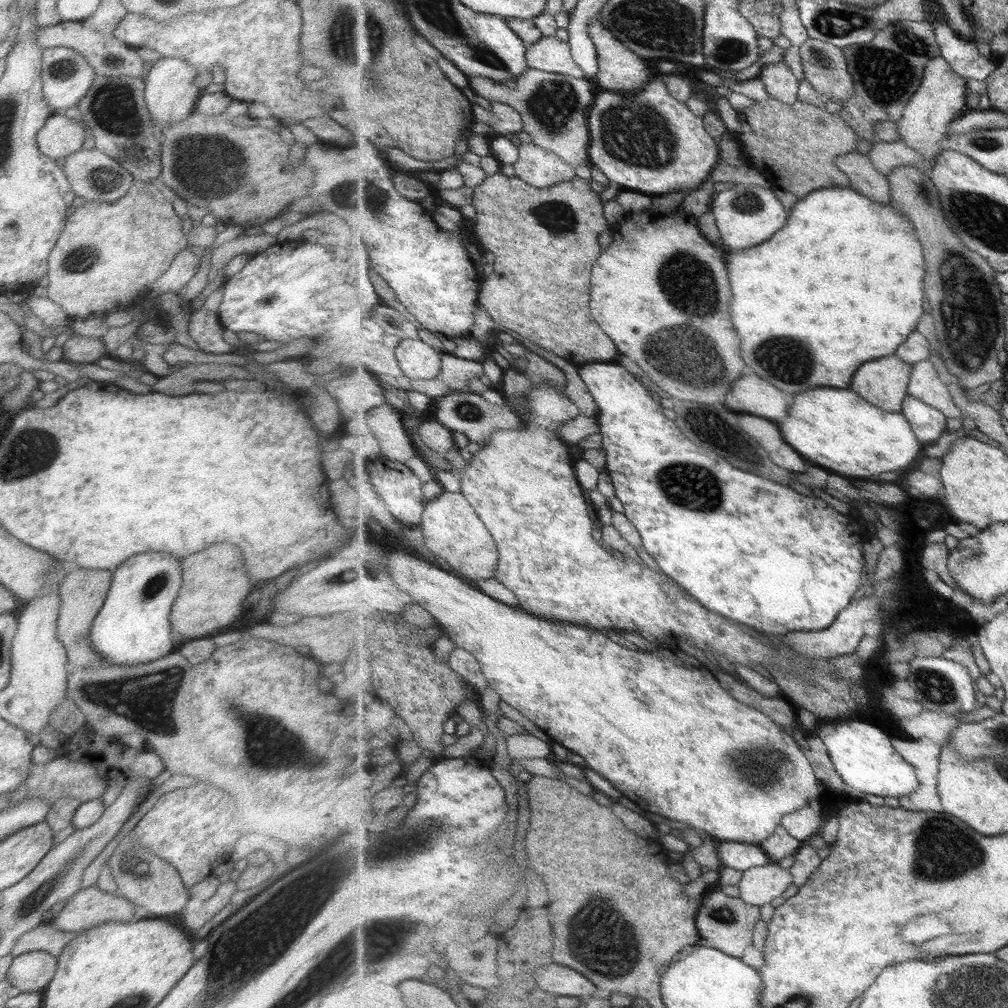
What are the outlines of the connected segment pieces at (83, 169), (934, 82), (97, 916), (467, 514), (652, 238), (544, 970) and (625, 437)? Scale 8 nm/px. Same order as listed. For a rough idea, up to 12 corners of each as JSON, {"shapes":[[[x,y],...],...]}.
{"shapes":[[[98,148],[66,157],[76,196],[112,202],[134,182],[128,170]],[[944,56],[898,121],[903,141],[938,163],[952,124],[972,112],[968,79]],[[82,888],[50,921],[71,935],[102,922],[129,922],[136,905]],[[464,494],[426,506],[426,546],[473,580],[496,579],[498,544]],[[681,206],[630,212],[592,310],[672,395],[746,362],[724,247]],[[538,967],[544,990],[586,999],[600,987],[572,967]],[[581,366],[606,470],[665,574],[766,634],[830,628],[857,517],[696,446]]]}

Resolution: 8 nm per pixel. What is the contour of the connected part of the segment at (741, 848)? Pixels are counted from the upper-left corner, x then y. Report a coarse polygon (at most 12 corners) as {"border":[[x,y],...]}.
{"border":[[724,841],[725,867],[744,873],[774,863],[762,846]]}

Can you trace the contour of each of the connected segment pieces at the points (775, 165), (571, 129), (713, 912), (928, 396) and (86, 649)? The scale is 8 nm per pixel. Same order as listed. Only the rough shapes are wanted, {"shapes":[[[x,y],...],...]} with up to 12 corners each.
{"shapes":[[[798,100],[739,111],[748,165],[804,199],[853,188],[842,114]],[[535,68],[514,88],[467,76],[470,94],[518,110],[522,130],[592,166],[592,79]],[[723,890],[705,896],[702,944],[744,958],[762,908]],[[926,360],[913,368],[909,395],[939,408],[949,419],[956,406],[936,366]],[[78,569],[61,582],[57,638],[70,668],[106,664],[89,640],[112,571]]]}

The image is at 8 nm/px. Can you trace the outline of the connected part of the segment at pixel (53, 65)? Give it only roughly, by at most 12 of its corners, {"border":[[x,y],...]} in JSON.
{"border":[[73,48],[43,49],[42,90],[53,112],[77,105],[96,77]]}

